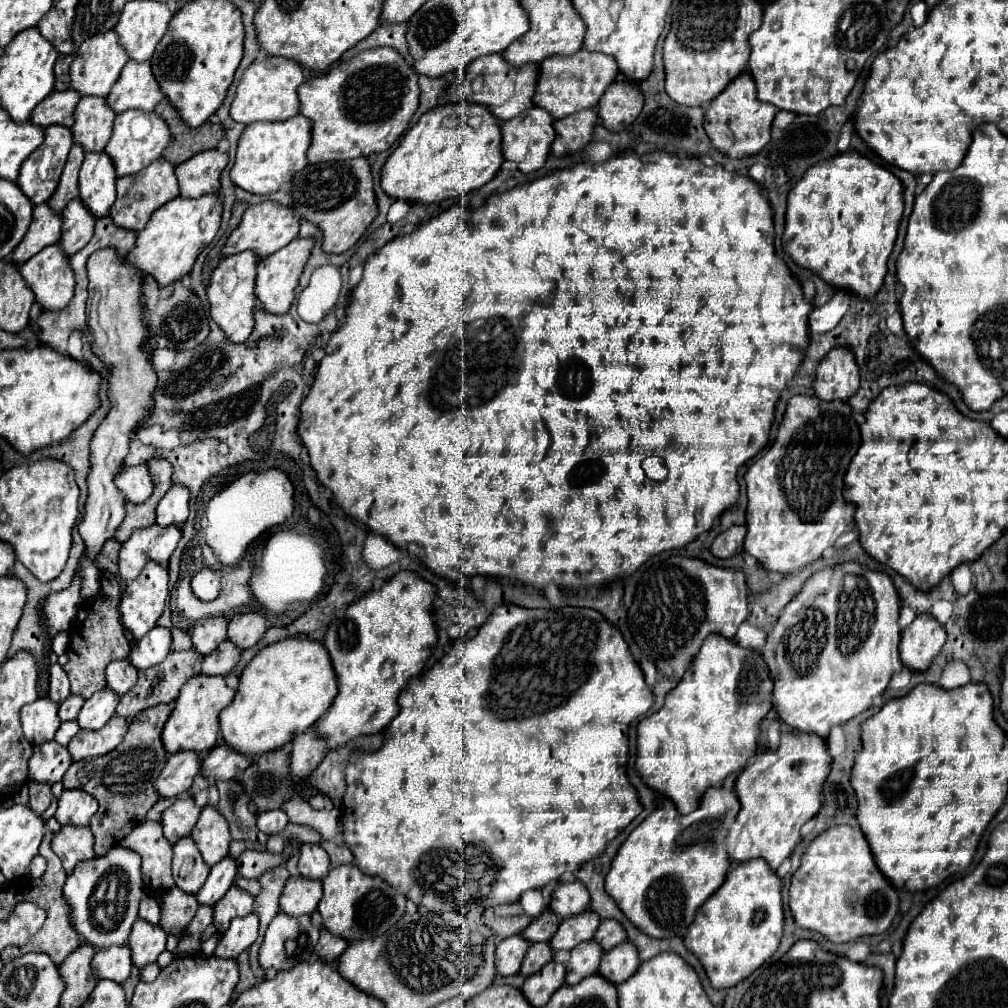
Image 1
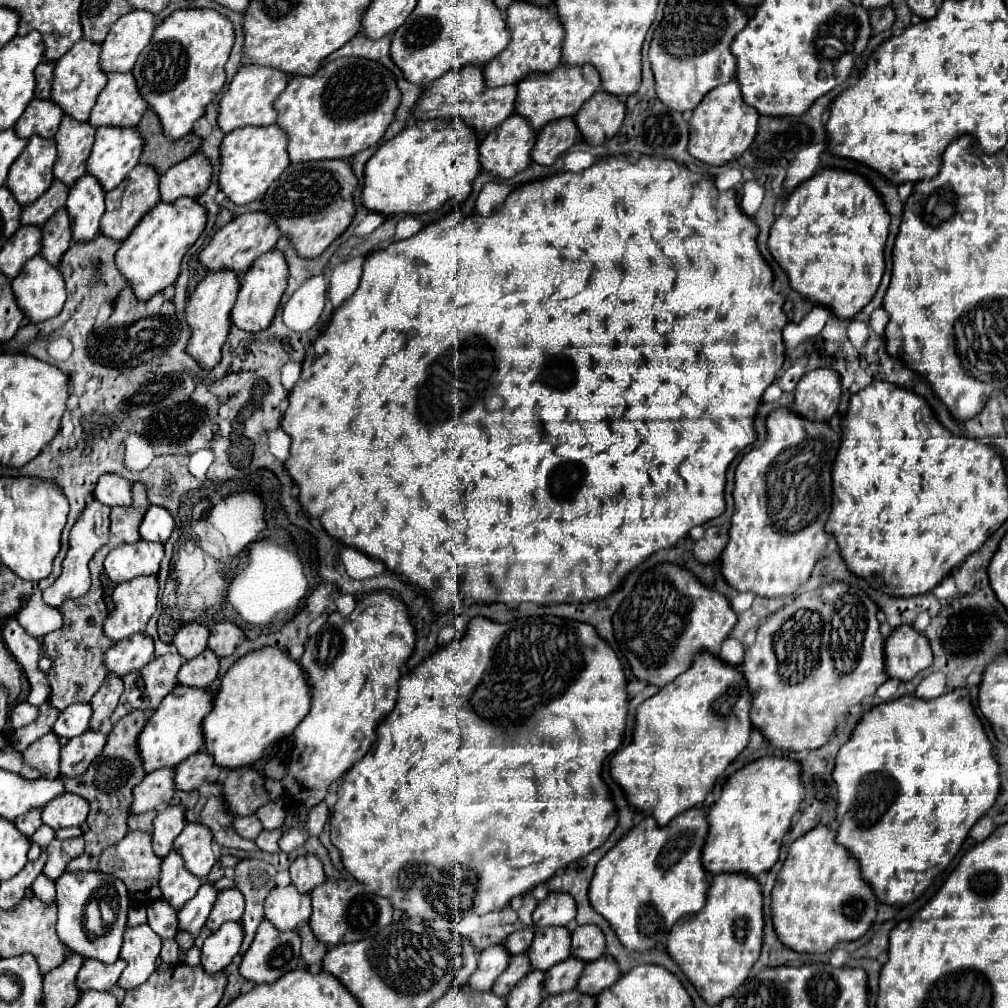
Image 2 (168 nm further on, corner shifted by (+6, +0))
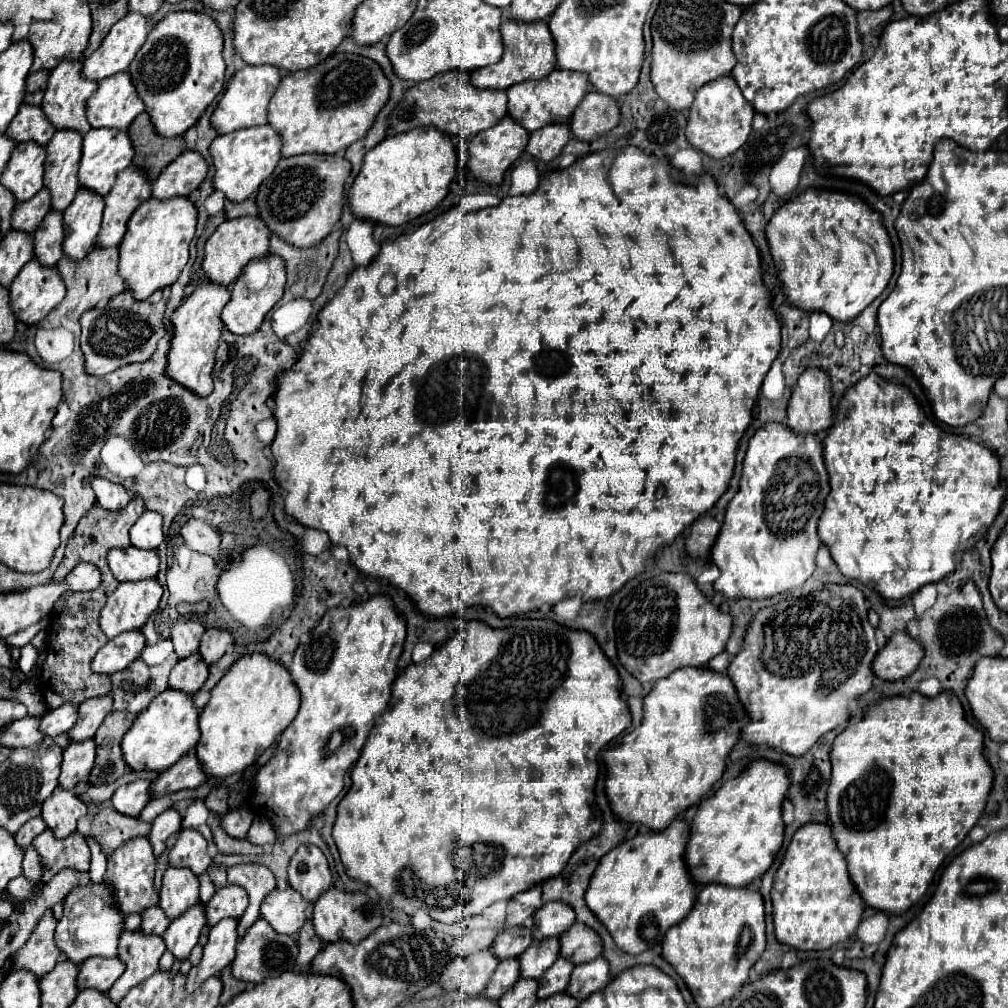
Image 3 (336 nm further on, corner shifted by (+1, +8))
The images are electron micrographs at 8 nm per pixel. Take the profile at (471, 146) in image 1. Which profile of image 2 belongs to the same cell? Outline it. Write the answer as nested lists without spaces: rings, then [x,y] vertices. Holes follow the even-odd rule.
[[[433,119],[433,121],[417,121],[417,123],[413,123],[411,127],[405,127],[399,135],[395,135],[391,141],[385,141],[377,151],[375,151],[375,155],[367,161],[367,165],[365,165],[365,187],[363,187],[363,191],[361,191],[361,201],[363,201],[363,205],[369,209],[369,211],[373,211],[373,213],[381,213],[381,215],[385,215],[385,217],[391,217],[391,215],[397,215],[397,213],[407,213],[407,215],[417,215],[417,213],[429,213],[429,211],[437,211],[447,199],[451,199],[451,197],[463,197],[463,193],[467,193],[465,189],[469,187],[469,191],[471,191],[471,183],[473,183],[473,179],[477,177],[477,173],[481,171],[481,165],[477,163],[477,137],[475,137],[475,133],[473,131],[469,131],[469,127],[465,127],[463,123],[461,123],[461,119]]]

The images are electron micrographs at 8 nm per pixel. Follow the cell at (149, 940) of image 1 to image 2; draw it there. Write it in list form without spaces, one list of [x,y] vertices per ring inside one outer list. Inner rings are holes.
[[[149,925],[127,927],[119,955],[121,959],[127,961],[127,967],[121,973],[117,987],[129,991],[141,985],[155,971],[159,949],[161,949],[161,939],[157,939],[157,935],[149,931]]]

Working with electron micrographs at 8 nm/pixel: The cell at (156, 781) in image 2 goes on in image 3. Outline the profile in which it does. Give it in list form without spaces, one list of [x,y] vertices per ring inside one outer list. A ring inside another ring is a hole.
[[[144,779],[126,783],[126,785],[118,787],[116,793],[112,795],[114,809],[124,813],[124,815],[130,815],[130,817],[140,815],[140,811],[146,807],[146,803],[150,799],[152,799],[150,781],[144,781]]]

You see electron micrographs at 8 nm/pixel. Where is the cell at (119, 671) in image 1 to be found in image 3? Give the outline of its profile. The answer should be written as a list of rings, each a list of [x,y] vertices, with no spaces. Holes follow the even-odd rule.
[[[110,693],[82,703],[78,707],[78,721],[68,733],[70,741],[84,741],[84,739],[94,737],[94,731],[98,731],[98,727],[102,725],[108,713],[112,713],[112,695]]]

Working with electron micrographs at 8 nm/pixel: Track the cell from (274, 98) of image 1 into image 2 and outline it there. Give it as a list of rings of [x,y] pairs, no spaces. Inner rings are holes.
[[[243,65],[233,81],[229,83],[225,95],[219,101],[219,117],[217,123],[223,133],[231,133],[239,127],[265,127],[273,125],[273,99],[285,89],[287,75],[283,71],[273,71],[271,67],[253,67],[253,65]]]

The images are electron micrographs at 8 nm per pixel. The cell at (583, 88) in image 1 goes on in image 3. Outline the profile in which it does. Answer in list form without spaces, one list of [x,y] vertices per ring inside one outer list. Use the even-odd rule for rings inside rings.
[[[554,69],[546,79],[526,81],[514,87],[508,87],[508,115],[514,117],[524,129],[536,131],[548,123],[566,123],[572,117],[572,111],[580,105],[584,95],[590,89],[590,79],[586,75],[566,69]]]

